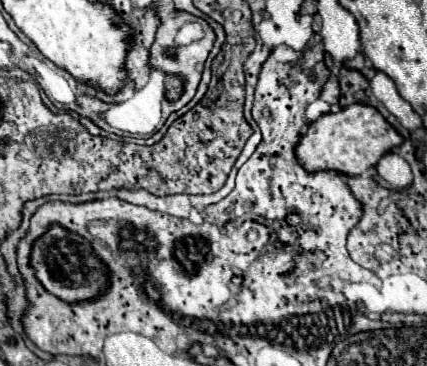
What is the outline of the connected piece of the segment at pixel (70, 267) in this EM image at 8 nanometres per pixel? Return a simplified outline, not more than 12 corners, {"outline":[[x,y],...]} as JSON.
{"outline":[[59,225],[35,241],[31,265],[69,303],[107,287],[91,243]]}

